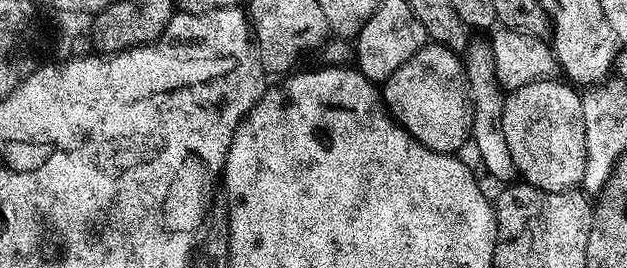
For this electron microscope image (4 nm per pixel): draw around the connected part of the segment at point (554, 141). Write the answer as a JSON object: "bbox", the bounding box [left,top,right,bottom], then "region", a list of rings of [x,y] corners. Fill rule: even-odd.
{"bbox":[501,77,586,191],"region":[[[556,77],[542,78],[522,85],[516,91],[508,91],[502,109],[501,128],[506,135],[517,176],[543,191],[579,188],[584,182],[586,169],[584,101],[575,86],[558,80]]]}

